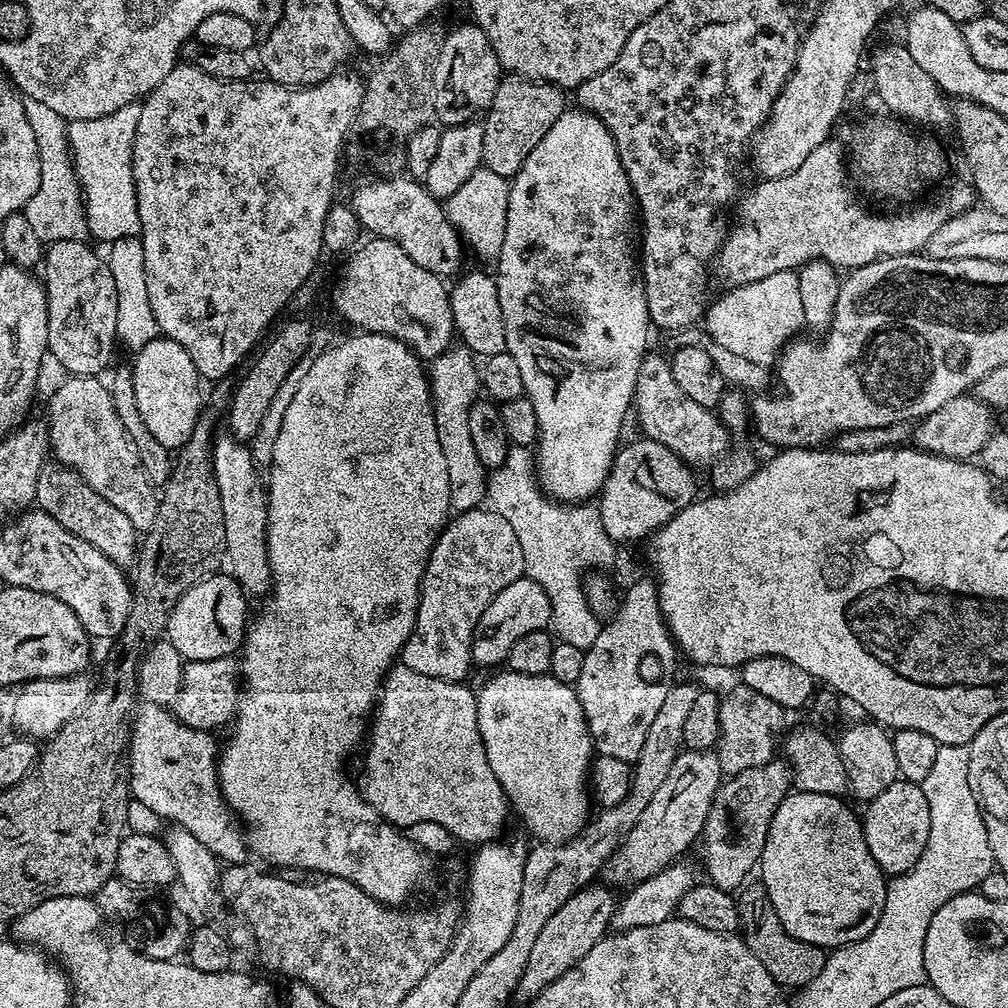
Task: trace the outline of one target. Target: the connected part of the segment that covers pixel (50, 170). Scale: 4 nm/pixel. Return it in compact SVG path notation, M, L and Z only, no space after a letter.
M24 96L23 102L30 130L34 130L34 142L38 142L38 158L42 162L42 182L38 182L38 191L24 207L23 214L43 242L84 240L89 235L88 219L84 213L80 180L76 177L72 154L68 150L68 124L55 110L50 110L50 106L38 102L38 98Z

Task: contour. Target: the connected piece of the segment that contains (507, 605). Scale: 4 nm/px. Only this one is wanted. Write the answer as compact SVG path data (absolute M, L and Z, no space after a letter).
M521 578L510 582L501 592L497 592L495 598L486 606L482 618L476 623L476 629L472 635L472 662L473 665L488 668L491 664L503 665L510 654L510 646L518 642L526 634L543 632L551 625L552 611L550 610L550 598L546 598L546 590L538 586L538 582Z

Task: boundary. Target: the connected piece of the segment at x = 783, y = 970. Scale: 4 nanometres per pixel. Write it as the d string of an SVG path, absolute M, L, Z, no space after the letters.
M759 882L752 883L743 887L737 895L736 909L739 912L741 937L758 961L766 966L766 971L774 978L774 982L782 989L802 989L810 982L814 982L818 974L822 974L825 949L791 936L786 926L782 926L774 910L774 902L770 902L770 894L765 890L764 885Z

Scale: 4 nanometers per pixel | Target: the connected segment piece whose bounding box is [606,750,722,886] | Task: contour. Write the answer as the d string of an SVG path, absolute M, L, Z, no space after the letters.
M681 751L680 756L670 766L670 774L666 777L666 782L658 786L650 806L642 810L642 818L638 818L634 830L626 834L626 838L616 847L616 852L611 856L606 865L606 876L608 872L607 883L612 886L616 884L626 884L633 886L642 883L643 880L658 874L663 868L670 867L681 859L680 856L692 843L701 839L706 814L710 814L710 806L716 797L716 791L719 790L722 783L722 769L720 766L720 757L715 751L710 752L690 752Z

